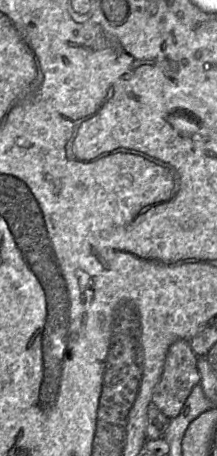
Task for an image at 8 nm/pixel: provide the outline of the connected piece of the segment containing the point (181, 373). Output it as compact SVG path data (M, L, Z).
M185 339L171 344L152 402L169 419L176 417L193 387L200 383L198 357Z

